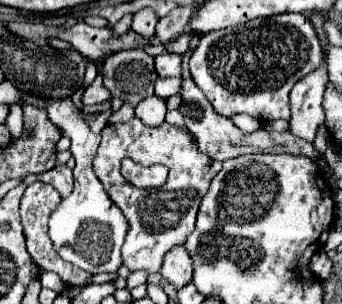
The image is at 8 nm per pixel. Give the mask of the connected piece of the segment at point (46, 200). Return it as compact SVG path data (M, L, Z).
M35 182L31 186L27 186L23 198L21 198L21 224L23 224L23 232L27 238L27 250L33 256L33 260L43 268L43 270L51 270L55 274L59 274L69 286L80 286L88 284L92 274L71 266L69 262L61 260L53 248L53 242L49 240L49 216L53 214L53 208L57 208L57 204L61 204L61 196L59 192L43 182Z

